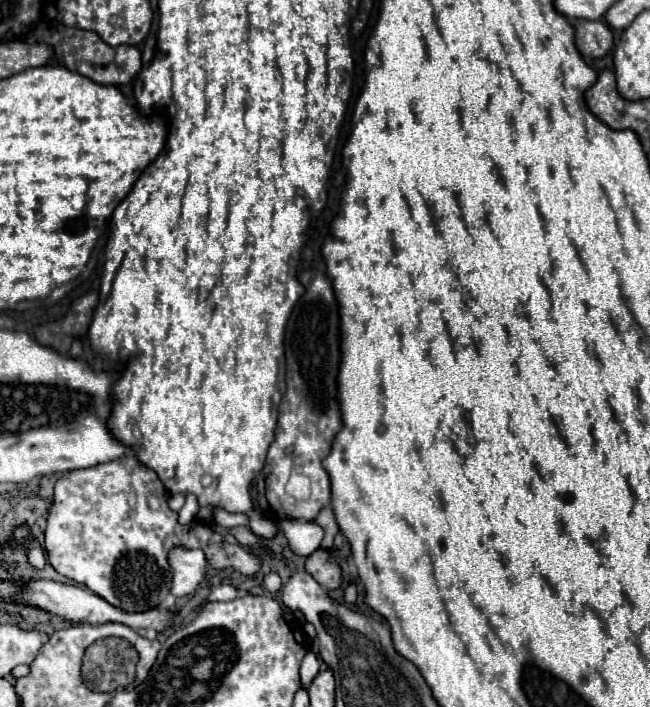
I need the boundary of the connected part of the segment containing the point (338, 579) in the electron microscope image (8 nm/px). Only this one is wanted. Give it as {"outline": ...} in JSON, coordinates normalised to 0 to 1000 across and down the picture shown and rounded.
{"outline":[[[489,777],[483,779],[471,796],[468,796],[471,808],[505,836],[511,833],[520,833],[523,825],[526,825],[526,802],[511,793],[508,788],[508,779],[505,777]]]}

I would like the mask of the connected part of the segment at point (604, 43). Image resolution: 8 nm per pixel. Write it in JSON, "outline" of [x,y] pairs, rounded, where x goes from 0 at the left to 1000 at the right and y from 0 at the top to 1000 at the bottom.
{"outline":[[[877,27],[883,38],[883,58],[886,69],[902,83],[926,83],[945,64],[942,41],[926,30],[905,30],[905,27]]]}

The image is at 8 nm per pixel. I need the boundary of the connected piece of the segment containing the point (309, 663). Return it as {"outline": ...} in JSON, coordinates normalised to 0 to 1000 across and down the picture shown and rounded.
{"outline":[[[477,921],[477,924],[468,929],[465,943],[462,943],[462,969],[465,969],[468,975],[474,975],[477,966],[480,966],[480,960],[486,958],[486,952],[489,952],[489,932],[486,932],[486,926]]]}

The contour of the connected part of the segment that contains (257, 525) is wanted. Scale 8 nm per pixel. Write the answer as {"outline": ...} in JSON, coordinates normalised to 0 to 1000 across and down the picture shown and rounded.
{"outline":[[[385,731],[385,748],[400,760],[422,760],[428,743],[422,737],[406,737],[406,731]]]}

